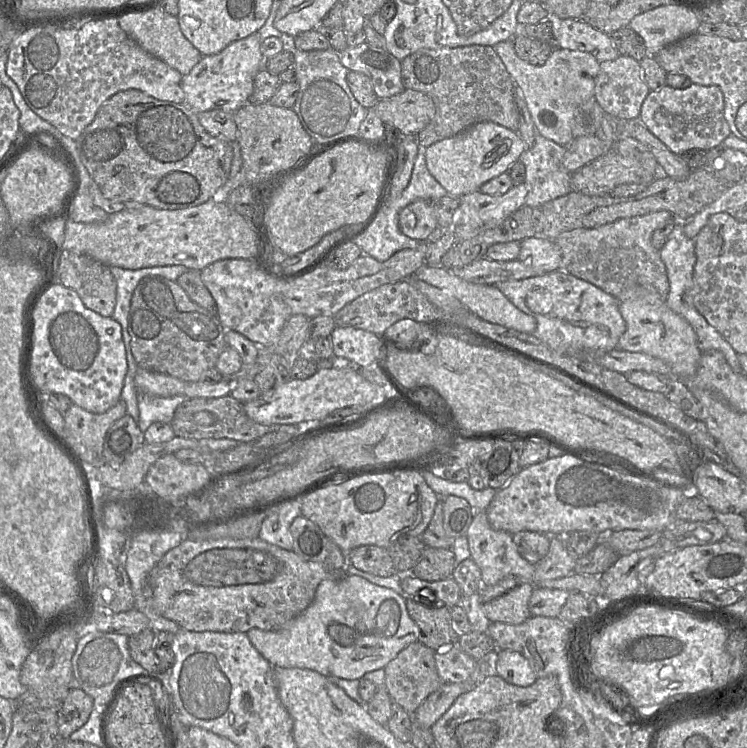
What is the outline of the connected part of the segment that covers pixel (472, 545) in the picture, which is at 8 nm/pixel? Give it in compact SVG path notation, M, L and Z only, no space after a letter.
M486 510L476 512L466 537L471 558L481 571L482 586L492 586L507 576L520 577L534 584L535 566L519 554L510 533L496 530L490 525Z

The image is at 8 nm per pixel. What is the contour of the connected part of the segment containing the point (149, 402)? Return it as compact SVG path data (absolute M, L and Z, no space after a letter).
M137 389L139 417L137 424L142 432L154 422L170 424L174 412L187 398L183 394L160 397Z

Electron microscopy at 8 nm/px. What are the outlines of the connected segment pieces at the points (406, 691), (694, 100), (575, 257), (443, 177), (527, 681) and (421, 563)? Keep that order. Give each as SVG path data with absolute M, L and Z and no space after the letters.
M420 642L404 648L384 668L385 687L392 702L413 715L422 702L434 693L443 683L438 675L435 651Z
M692 83L685 89L665 85L660 90L650 90L642 104L639 120L677 155L690 149L712 149L731 134L724 117L724 95L717 86Z
M660 210L643 216L619 219L595 228L580 228L561 233L554 241L561 251L561 268L585 280L619 302L628 300L648 303L666 302L669 280L660 251L651 243L653 232L674 216Z
M480 122L451 138L443 139L427 147L425 160L429 173L446 190L447 195L460 197L478 191L485 182L507 172L524 151L526 151L526 145L517 132L493 122Z
M498 650L496 672L507 683L520 687L530 686L538 678L529 661L512 650Z
M425 547L421 557L411 570L411 575L434 582L449 579L455 569L455 555L452 549Z

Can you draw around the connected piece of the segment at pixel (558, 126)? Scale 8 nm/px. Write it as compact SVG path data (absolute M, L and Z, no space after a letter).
M512 41L499 42L493 48L514 85L521 88L536 133L567 147L574 139L572 129L575 110L581 104L594 99L594 87L600 63L588 52L554 48L543 65L534 66L517 56Z

